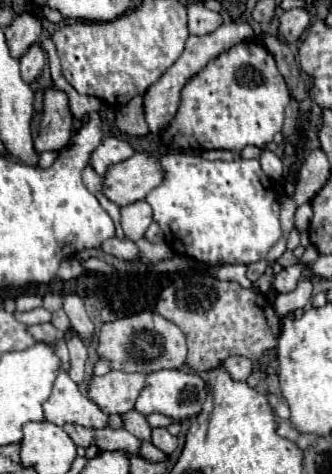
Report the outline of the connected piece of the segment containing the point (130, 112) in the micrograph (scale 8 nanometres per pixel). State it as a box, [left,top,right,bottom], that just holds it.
[116,96,150,136]

